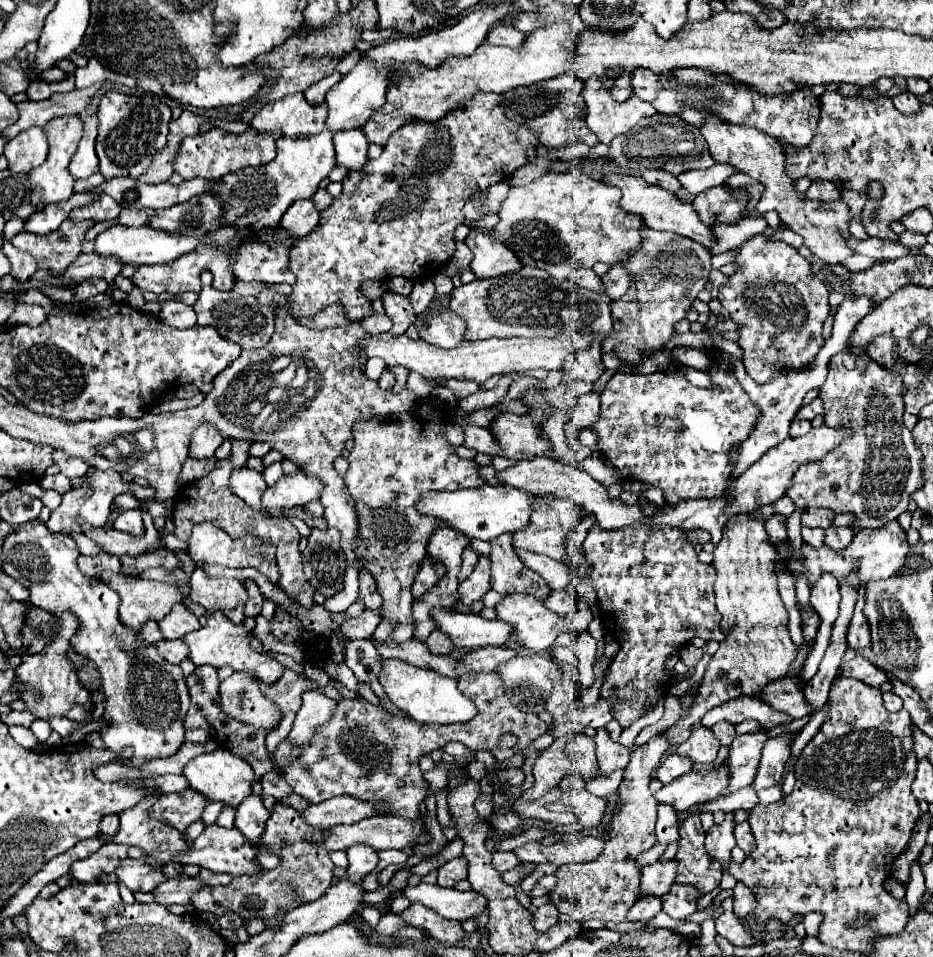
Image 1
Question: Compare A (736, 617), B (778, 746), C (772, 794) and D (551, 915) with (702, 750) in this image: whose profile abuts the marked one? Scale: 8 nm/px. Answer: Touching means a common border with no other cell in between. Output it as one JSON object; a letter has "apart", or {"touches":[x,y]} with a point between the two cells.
{"A":{"touches":[690,732]},"B":"apart","C":"apart","D":"apart"}

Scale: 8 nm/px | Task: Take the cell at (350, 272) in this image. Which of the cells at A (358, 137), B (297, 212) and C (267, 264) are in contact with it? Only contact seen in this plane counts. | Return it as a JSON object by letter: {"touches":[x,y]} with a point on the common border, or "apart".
{"A":{"touches":[361,169]},"B":{"touches":[313,229]},"C":{"touches":[289,262]}}

